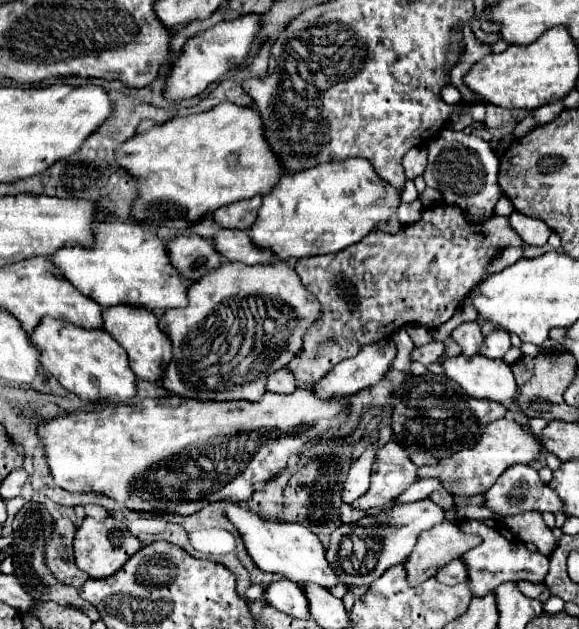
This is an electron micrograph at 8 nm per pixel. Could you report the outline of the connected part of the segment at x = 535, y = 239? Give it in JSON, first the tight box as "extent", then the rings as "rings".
{"extent":[508,211,552,247],"rings":[[[516,211],[508,217],[508,221],[510,221],[512,229],[516,231],[516,235],[526,245],[532,245],[532,247],[542,247],[552,233],[544,221],[534,219],[534,217],[524,217],[522,213],[516,213]]]}

